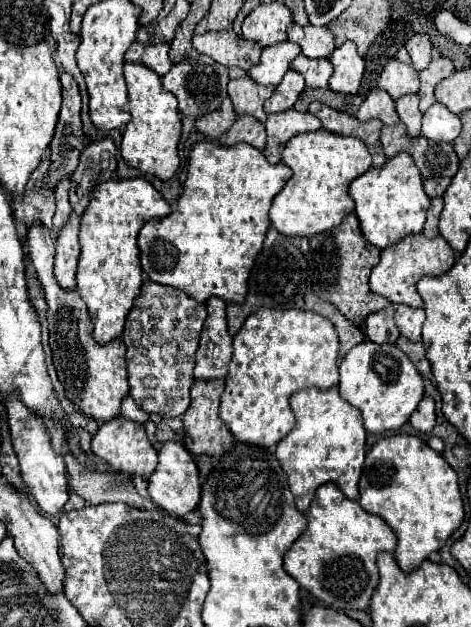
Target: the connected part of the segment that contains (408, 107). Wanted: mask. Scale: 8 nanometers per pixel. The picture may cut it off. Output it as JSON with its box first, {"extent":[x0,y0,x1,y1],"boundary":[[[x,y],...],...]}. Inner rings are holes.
{"extent":[395,95,423,137],"boundary":[[[405,95],[395,101],[395,107],[399,119],[407,125],[409,137],[417,137],[421,131],[421,117],[423,117],[423,113],[419,111],[419,95]]]}

